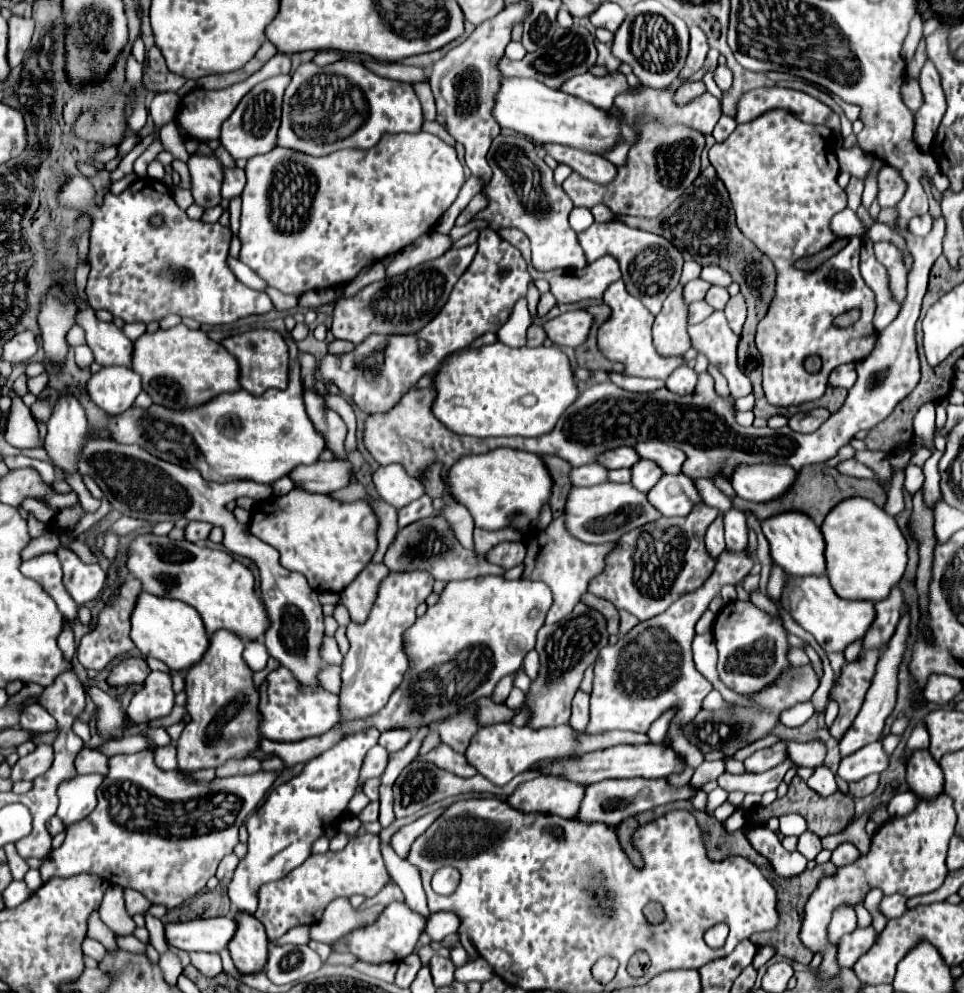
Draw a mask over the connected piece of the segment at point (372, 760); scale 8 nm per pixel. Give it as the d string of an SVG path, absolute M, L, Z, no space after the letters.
M375 745L369 753L367 753L367 757L365 757L365 761L363 761L363 767L361 767L361 779L359 779L359 787L357 787L357 791L361 791L361 783L365 781L365 779L369 779L369 777L375 777L375 775L381 775L383 771L385 771L385 767L387 767L387 751L385 749L381 749L379 745Z

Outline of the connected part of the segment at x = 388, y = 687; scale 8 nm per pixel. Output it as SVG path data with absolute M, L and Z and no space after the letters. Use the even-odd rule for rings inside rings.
M389 573L379 585L377 599L365 623L349 623L347 639L349 651L341 663L341 691L339 709L341 721L365 719L367 715L379 713L389 695L403 681L409 669L409 659L403 651L403 633L417 619L415 607L427 599L433 591L433 577L429 573Z

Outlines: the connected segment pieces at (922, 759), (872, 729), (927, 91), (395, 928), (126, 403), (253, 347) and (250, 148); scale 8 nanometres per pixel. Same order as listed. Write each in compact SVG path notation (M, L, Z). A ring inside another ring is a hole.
M927 749L913 751L907 759L907 783L913 793L923 799L933 799L943 793L943 773Z
M905 611L905 615L901 617L899 625L897 625L897 631L895 635L891 637L887 649L881 653L881 659L877 663L877 673L873 677L873 683L869 687L869 693L865 695L865 703L857 715L857 719L853 721L851 729L843 735L843 739L839 741L839 751L841 751L841 757L847 757L855 751L859 751L861 747L873 743L873 741L879 741L881 739L881 731L883 731L883 725L885 725L885 719L887 715L893 711L895 707L895 691L897 691L897 665L901 663L903 659L903 651L905 651L905 641L907 641L907 633L909 633L909 613Z
M931 59L925 61L919 83L923 91L923 105L919 107L919 111L915 111L915 141L918 145L931 145L947 109L941 89L941 77Z
M391 903L389 907L383 909L383 913L379 915L379 919L373 925L355 929L353 933L341 937L339 941L333 943L333 949L337 953L351 953L359 961L373 963L373 965L403 961L407 955L413 953L423 927L425 927L425 919L419 913L411 911L405 903Z
M103 367L87 381L89 397L107 413L123 413L141 393L141 377L133 369Z
M255 329L241 335L231 335L221 341L221 345L237 359L239 363L239 385L253 393L261 395L267 389L285 389L289 383L289 349L275 329Z
M277 75L273 79L265 79L259 85L255 85L237 105L237 109L231 113L231 117L221 127L221 143L231 153L233 159L251 159L255 155L267 153L275 147L277 129L281 123L281 99L283 91L289 85L289 75Z

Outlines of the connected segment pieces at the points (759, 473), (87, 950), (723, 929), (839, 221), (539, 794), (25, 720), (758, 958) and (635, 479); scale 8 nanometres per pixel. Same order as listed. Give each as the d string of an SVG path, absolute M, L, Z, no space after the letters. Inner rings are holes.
M737 465L731 485L741 499L765 503L783 495L795 481L795 469L789 465Z
M85 939L83 941L83 953L89 955L89 957L93 957L97 961L97 957L105 953L105 947L99 941L95 941L95 939Z
M717 923L717 925L713 925L705 931L705 943L713 949L723 947L725 939L727 939L727 933L729 933L729 927L725 923Z
M843 209L841 213L837 213L831 221L831 229L833 229L833 233L847 235L847 237L851 237L851 235L861 237L865 233L865 225L859 221L857 213L851 209Z
M537 777L521 783L505 801L523 813L549 813L571 819L585 795L583 785L559 777Z
M31 703L23 709L21 713L21 721L19 725L27 731L33 733L49 733L49 731L57 731L57 721L37 703Z
M770 946L759 947L757 949L757 955L755 955L755 959L753 959L753 967L759 969L761 965L765 965L775 954L775 949Z
M637 461L637 465L631 467L631 485L641 491L647 493L659 479L661 479L661 469L657 469L657 465L653 461Z

